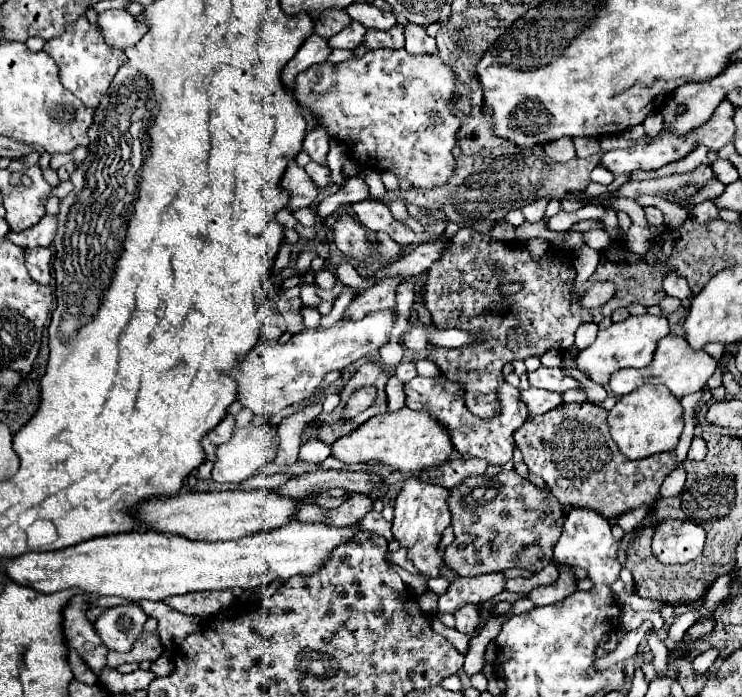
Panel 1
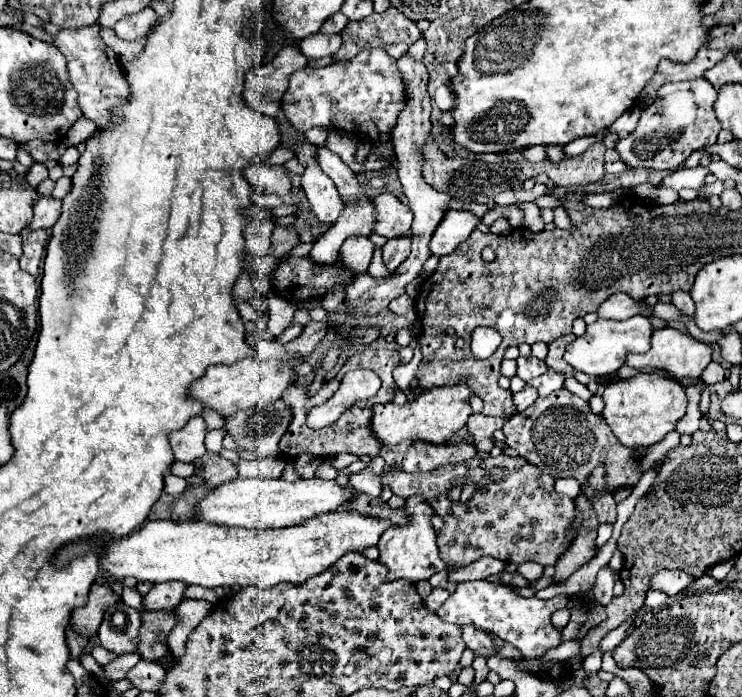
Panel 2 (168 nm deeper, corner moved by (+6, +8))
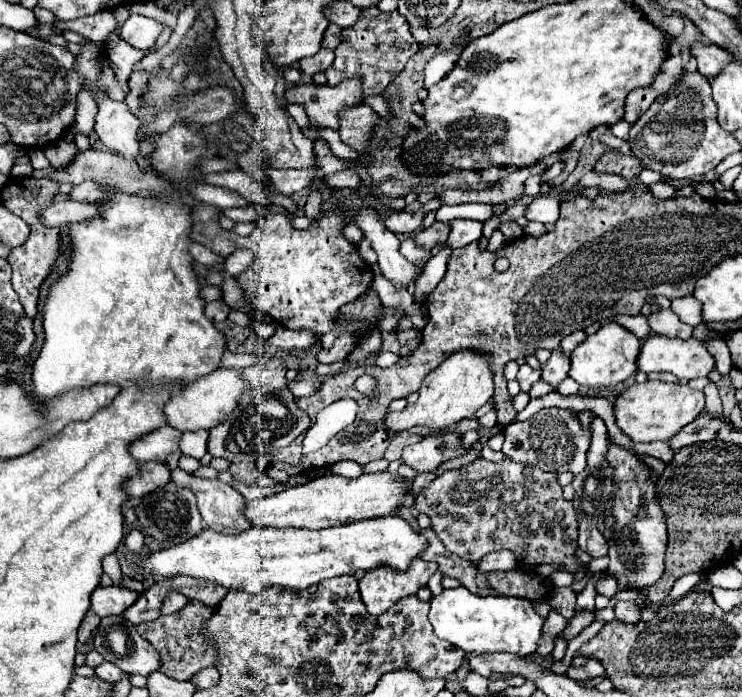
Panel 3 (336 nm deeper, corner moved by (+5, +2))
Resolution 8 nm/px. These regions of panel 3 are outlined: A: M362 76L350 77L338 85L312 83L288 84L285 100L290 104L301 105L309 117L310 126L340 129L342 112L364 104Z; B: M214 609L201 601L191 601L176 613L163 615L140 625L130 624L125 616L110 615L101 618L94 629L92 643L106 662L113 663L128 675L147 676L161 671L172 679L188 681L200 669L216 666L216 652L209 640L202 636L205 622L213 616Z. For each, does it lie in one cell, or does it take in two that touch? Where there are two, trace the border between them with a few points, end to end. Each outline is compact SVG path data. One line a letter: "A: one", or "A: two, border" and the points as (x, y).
A: one
B: two, border (137, 626), (136, 630), (154, 648), (158, 655), (160, 662), (158, 670)

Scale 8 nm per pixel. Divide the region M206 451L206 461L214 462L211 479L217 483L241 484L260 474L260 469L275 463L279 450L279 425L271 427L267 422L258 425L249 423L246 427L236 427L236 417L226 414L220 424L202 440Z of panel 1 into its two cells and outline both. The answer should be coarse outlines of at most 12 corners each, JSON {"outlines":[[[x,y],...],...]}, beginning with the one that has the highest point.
{"outlines":[[[226,414],[202,445],[206,461],[215,462],[217,448],[229,443],[237,430],[236,417]],[[249,423],[217,448],[211,479],[241,484],[275,463],[279,425]]]}

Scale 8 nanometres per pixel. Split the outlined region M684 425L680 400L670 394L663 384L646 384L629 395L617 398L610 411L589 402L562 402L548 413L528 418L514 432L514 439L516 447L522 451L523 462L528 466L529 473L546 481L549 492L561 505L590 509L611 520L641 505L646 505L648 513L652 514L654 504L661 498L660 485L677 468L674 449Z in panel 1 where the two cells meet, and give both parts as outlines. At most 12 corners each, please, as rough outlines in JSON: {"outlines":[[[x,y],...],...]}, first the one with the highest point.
{"outlines":[[[663,384],[617,398],[607,425],[631,460],[674,451],[685,425]],[[562,402],[514,432],[561,505],[607,520],[646,505],[674,451],[627,459],[599,404]]]}

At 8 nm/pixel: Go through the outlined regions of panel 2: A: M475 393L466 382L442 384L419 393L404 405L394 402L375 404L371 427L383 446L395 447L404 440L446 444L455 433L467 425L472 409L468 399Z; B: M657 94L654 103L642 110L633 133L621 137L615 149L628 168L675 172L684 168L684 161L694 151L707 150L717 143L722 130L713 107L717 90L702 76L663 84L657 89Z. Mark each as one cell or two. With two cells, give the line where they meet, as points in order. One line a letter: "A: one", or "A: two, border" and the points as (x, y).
A: one
B: one

